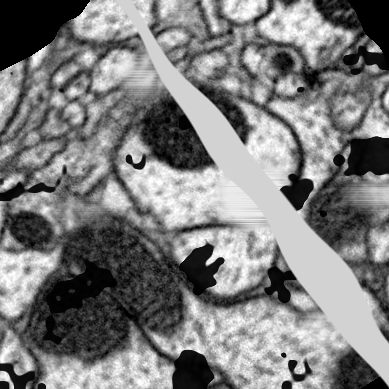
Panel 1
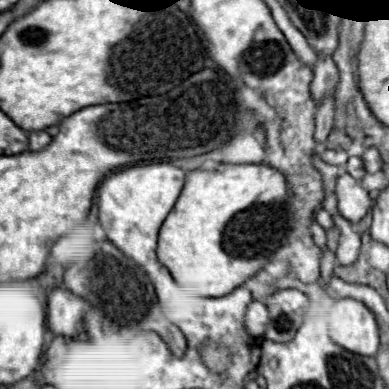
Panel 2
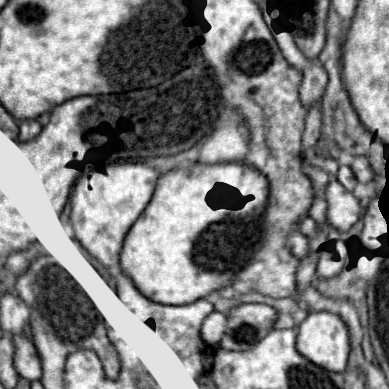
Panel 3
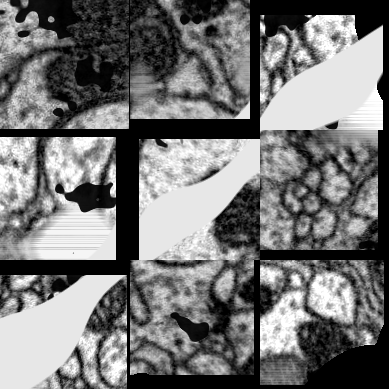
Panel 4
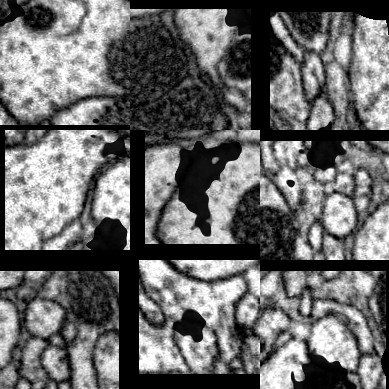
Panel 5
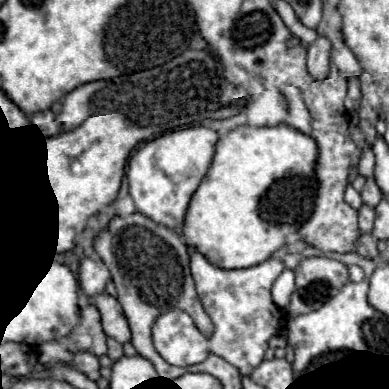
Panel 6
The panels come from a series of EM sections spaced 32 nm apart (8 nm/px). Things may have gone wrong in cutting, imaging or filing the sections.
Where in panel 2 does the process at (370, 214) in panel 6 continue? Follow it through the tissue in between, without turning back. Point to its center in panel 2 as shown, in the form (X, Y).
(328, 265)

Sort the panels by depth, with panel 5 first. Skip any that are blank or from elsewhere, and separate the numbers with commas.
5, 1, 2, 3, 4, 6

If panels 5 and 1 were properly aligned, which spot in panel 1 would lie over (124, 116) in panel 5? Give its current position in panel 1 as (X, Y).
(153, 309)

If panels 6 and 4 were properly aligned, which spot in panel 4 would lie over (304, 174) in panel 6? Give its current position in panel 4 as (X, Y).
(259, 192)

